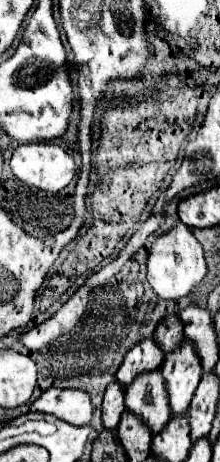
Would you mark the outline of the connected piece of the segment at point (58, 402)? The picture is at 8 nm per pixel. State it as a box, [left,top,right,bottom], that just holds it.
[29,388,93,426]

